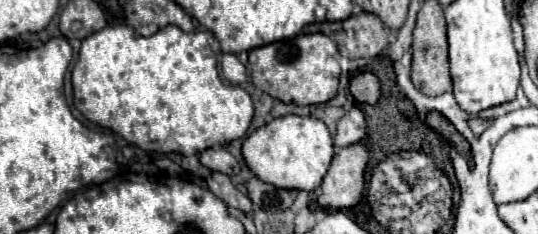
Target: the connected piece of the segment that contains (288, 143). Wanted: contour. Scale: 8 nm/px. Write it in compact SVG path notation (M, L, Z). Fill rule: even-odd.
M282 115L272 123L256 129L242 145L242 155L250 171L270 185L278 185L282 189L304 189L314 191L322 183L332 155L332 137L328 127L316 117L298 117L298 115Z

